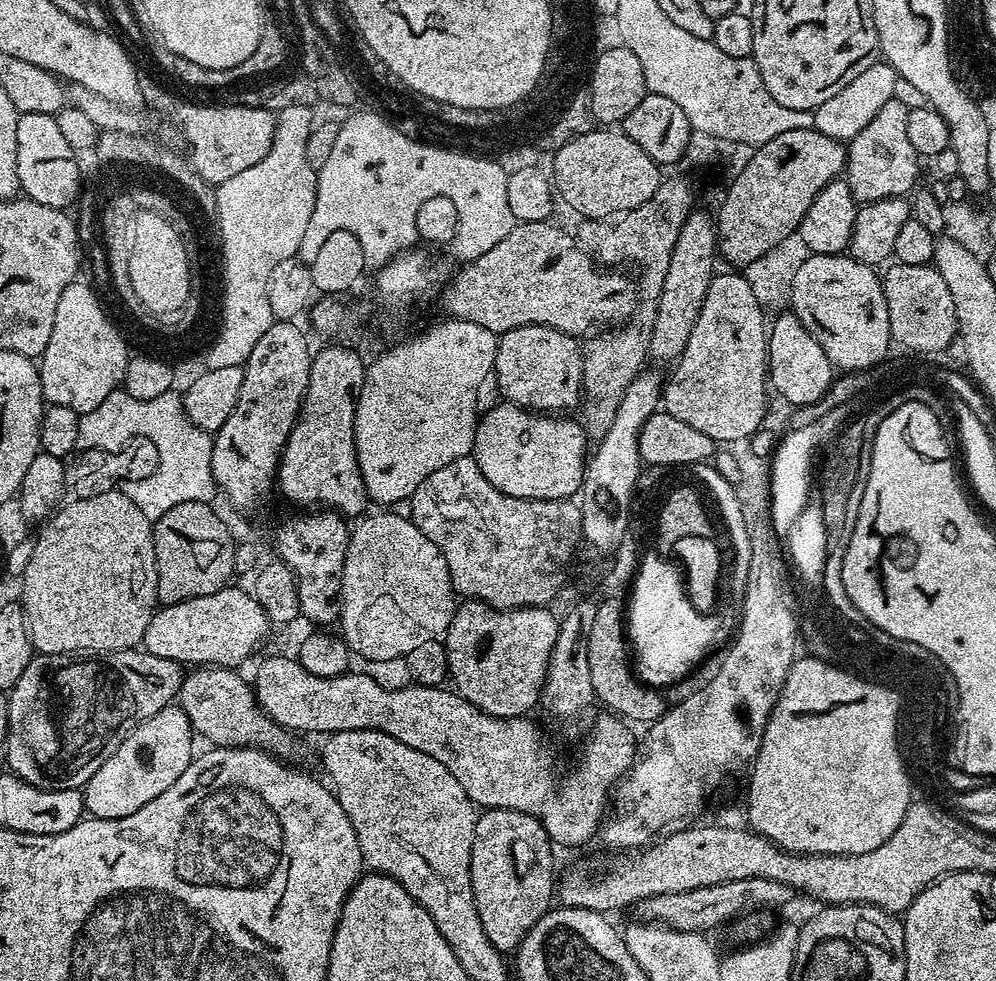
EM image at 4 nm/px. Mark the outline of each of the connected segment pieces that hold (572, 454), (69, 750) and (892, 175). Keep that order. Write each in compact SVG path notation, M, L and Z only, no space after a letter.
M507 402L499 403L500 404L494 405L485 416L483 413L483 415L477 419L476 433L474 434L474 442L472 443L472 451L470 453L478 462L478 470L482 470L486 482L490 482L490 486L502 490L502 494L510 494L514 498L530 498L531 500L567 500L575 497L584 487L584 470L590 459L590 441L587 434L584 432L583 423L576 418L575 420L564 420L568 418L561 418L556 414L533 412L526 408L520 408L517 404L510 404Z
M125 650L122 652L110 652L107 654L92 654L87 658L73 658L66 656L33 655L32 661L22 670L22 678L7 693L8 698L8 736L2 741L4 756L8 759L7 771L17 776L19 780L26 781L30 786L42 790L66 790L67 788L83 789L84 785L94 778L96 771L118 750L123 740L134 731L146 718L150 718L163 708L169 707L179 697L180 687L186 675L185 669L177 660L170 658L158 658L158 654L150 654L143 650Z
M896 99L886 102L857 136L847 141L846 182L861 205L895 196L907 197L917 187L916 175L920 172L921 161L906 136L908 109Z

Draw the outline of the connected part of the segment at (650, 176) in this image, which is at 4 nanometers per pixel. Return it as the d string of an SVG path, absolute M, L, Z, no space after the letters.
M593 130L574 137L551 157L551 183L555 191L580 215L589 220L603 220L619 212L642 206L658 190L662 179L661 165L655 164L620 130Z

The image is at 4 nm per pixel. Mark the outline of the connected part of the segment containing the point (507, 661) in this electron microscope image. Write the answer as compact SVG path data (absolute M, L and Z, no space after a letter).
M471 598L457 603L449 628L442 637L442 643L448 655L448 675L455 691L465 696L471 704L478 706L483 712L491 716L528 716L531 713L531 708L535 704L537 706L541 703L541 692L544 689L544 680L547 678L548 664L551 662L551 654L559 634L560 620L557 614L555 616L554 613L548 611L552 610L544 606L538 608L493 608L491 604L484 600L473 600Z

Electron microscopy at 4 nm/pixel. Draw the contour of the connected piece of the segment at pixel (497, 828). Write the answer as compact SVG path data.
M489 808L477 815L476 825L474 826L474 846L470 854L470 878L474 890L474 902L478 906L478 914L482 918L482 930L486 930L486 938L490 938L490 942L494 942L494 946L499 952L505 954L515 953L516 947L520 945L524 935L534 926L534 922L538 922L538 918L553 907L552 896L554 900L554 889L558 884L558 872L552 869L552 851L554 851L554 845L548 839L546 830L541 826L539 820L529 812L519 812L513 808Z

